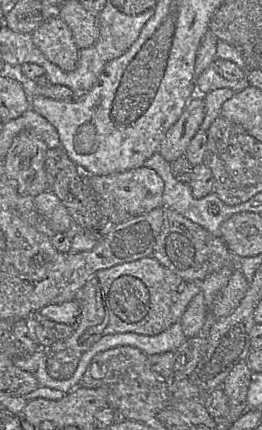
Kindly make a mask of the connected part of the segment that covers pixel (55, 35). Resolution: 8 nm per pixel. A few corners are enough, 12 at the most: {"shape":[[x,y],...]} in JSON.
{"shape":[[49,18],[33,44],[64,72],[76,69],[80,49],[65,21]]}

